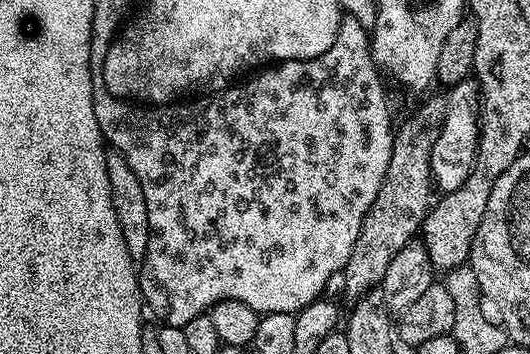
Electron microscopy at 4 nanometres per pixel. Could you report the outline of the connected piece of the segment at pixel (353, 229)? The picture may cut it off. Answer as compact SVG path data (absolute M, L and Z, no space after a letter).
M345 17L342 18L339 25L339 33L335 37L335 41L331 45L331 49L327 49L327 53L323 53L314 59L291 59L288 61L278 62L276 65L270 66L268 69L262 70L253 83L245 83L237 91L237 99L233 99L230 103L189 103L193 101L185 101L182 107L178 105L138 105L136 102L127 99L116 99L107 89L107 85L103 81L103 73L100 68L105 59L105 52L108 51L110 40L108 38L101 39L95 37L91 41L91 73L93 74L93 104L95 105L95 121L99 121L99 129L105 137L105 142L114 151L118 151L127 161L127 165L131 165L131 169L135 173L135 177L139 177L139 185L143 185L143 197L147 197L147 217L149 218L149 244L147 245L147 253L143 260L143 270L140 272L141 281L141 297L146 308L149 307L155 314L161 318L160 322L167 327L184 327L190 326L192 319L197 319L206 314L219 301L243 301L243 305L251 305L251 309L255 309L258 313L264 314L294 314L302 311L307 305L311 305L317 299L322 298L325 286L329 283L329 278L333 274L340 272L344 268L345 262L351 257L351 249L355 249L355 237L359 237L359 229L365 220L365 214L371 209L371 205L375 201L375 197L379 193L379 185L383 185L383 173L387 173L387 161L391 161L391 149L393 148L393 137L395 134L395 123L389 120L389 103L385 100L385 87L381 84L383 80L382 72L377 66L377 60L373 58L373 48L371 46L371 35L365 26L359 21Z

